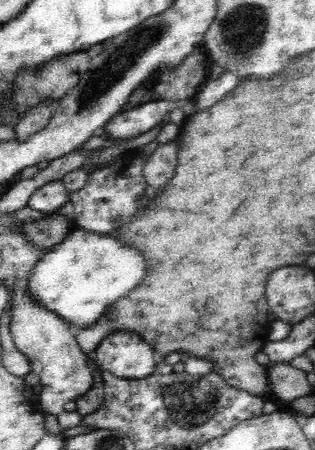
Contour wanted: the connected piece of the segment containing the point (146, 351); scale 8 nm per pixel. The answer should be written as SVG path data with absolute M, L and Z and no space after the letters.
M132 331L111 332L98 344L95 362L129 381L140 381L156 372L155 351Z

